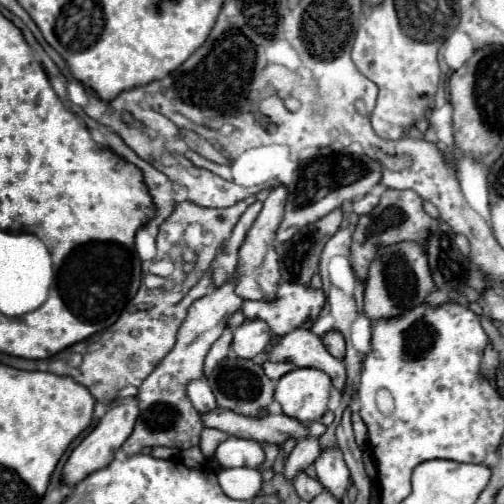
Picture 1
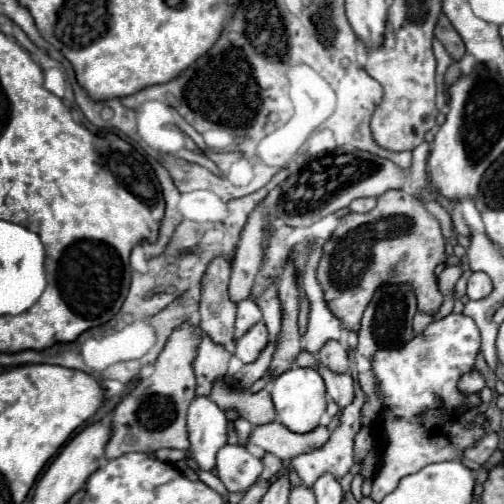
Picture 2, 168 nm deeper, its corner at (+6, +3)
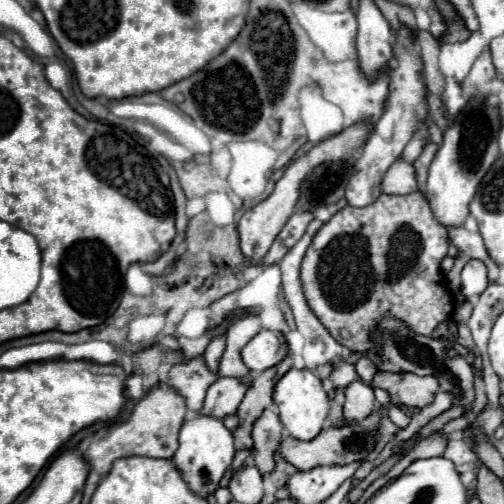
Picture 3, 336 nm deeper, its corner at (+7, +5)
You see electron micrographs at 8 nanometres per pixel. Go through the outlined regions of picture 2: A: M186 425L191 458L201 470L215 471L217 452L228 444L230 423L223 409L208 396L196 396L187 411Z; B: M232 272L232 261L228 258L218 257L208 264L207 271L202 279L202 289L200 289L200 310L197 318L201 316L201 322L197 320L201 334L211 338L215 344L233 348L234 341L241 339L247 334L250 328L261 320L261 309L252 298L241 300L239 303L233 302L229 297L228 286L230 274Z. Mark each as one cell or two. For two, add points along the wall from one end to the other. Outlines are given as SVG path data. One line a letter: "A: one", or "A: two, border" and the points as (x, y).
A: one
B: two, border (237, 303), (233, 326), (234, 340)

